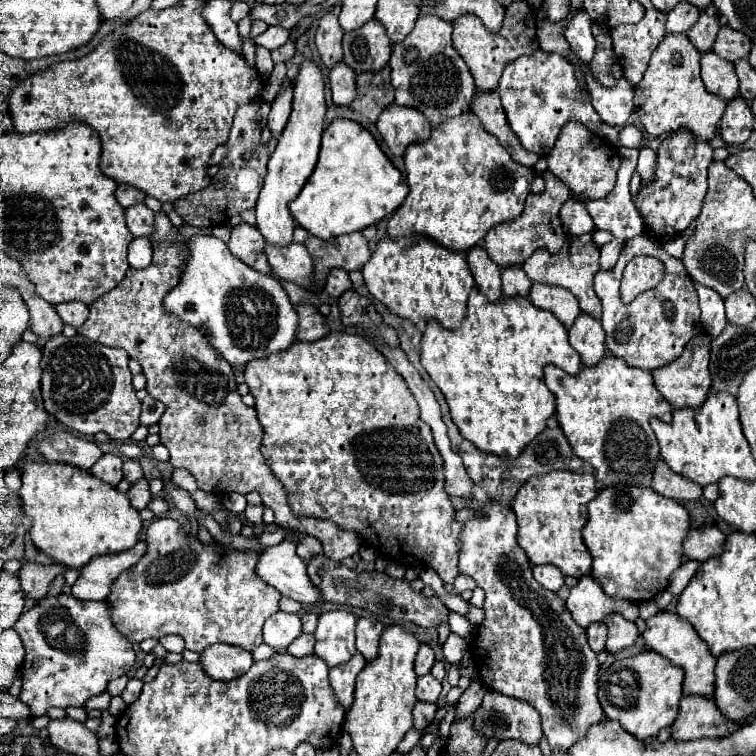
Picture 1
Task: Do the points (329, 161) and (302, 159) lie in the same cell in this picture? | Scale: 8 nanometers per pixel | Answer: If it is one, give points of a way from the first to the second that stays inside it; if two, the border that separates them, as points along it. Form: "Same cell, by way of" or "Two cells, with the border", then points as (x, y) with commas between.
Two cells, with the border (297, 225), (294, 216), (290, 213), (289, 204), (292, 199), (298, 197), (306, 181), (314, 172), (319, 159), (321, 136), (326, 126)

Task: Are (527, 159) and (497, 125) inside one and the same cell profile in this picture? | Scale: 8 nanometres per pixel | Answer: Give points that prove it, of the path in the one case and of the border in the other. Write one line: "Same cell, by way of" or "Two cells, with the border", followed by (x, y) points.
Same cell, by way of (513, 141)

